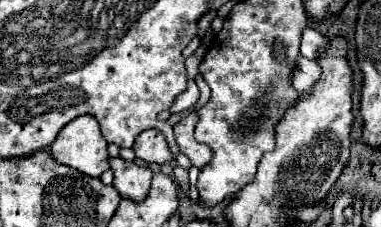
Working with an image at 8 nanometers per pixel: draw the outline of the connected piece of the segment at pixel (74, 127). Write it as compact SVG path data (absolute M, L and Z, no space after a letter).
M93 116L71 120L51 144L51 154L59 164L67 164L87 176L101 176L109 170L107 142Z

